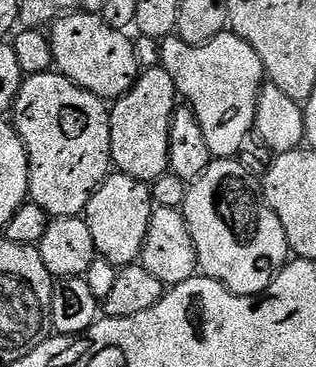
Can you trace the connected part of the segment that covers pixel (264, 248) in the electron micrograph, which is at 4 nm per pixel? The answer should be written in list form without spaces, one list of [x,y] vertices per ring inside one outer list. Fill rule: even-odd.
[[[217,157],[211,160],[209,167],[205,167],[205,171],[201,171],[201,175],[188,184],[181,212],[189,227],[189,235],[193,235],[193,247],[199,260],[198,272],[221,282],[230,293],[258,297],[271,286],[271,281],[292,256],[281,219],[277,219],[277,215],[264,201],[256,174],[245,171],[236,158]]]

